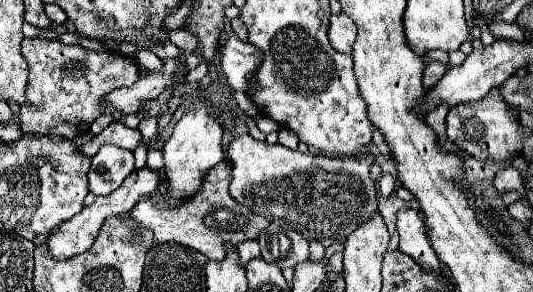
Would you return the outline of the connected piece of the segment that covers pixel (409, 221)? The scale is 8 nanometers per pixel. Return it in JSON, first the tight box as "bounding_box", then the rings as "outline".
{"bounding_box":[396,208,440,272],"outline":[[[400,208],[396,228],[400,234],[400,246],[398,246],[400,252],[404,252],[412,260],[416,260],[426,272],[440,270],[438,256],[430,246],[430,240],[424,232],[422,216],[416,208]]]}

